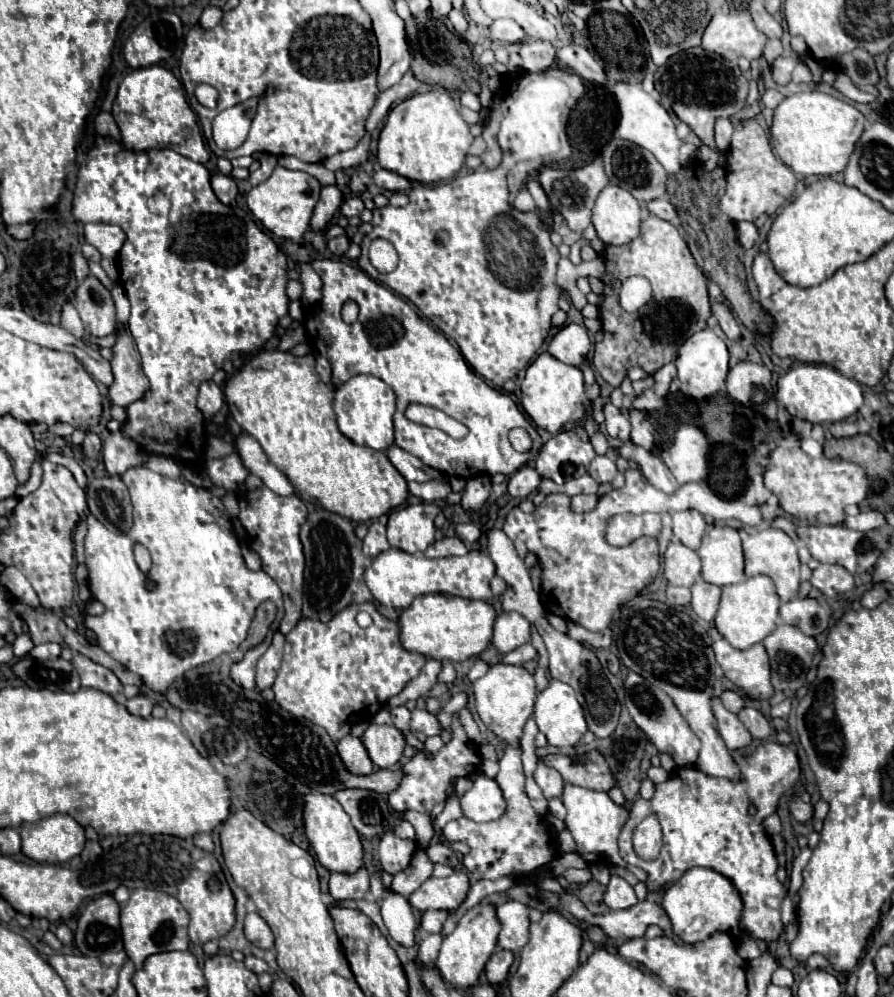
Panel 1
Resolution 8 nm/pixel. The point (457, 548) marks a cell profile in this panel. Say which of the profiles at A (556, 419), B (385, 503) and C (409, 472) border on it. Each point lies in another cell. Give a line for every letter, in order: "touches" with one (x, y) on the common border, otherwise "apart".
A: apart
B: apart
C: apart

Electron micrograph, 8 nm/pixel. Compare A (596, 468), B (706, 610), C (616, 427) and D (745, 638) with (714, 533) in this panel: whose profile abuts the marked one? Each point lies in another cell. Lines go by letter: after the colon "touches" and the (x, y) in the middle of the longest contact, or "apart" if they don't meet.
A: apart
B: touches (712, 583)
C: apart
D: touches (735, 583)

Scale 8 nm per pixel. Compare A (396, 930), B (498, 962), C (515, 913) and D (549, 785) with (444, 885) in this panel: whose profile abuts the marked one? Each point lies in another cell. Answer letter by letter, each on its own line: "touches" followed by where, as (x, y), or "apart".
A: touches (410, 903)
B: apart
C: apart
D: apart

